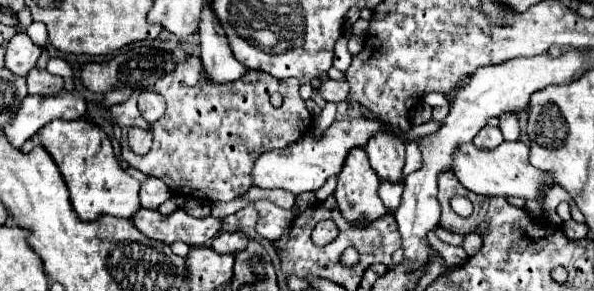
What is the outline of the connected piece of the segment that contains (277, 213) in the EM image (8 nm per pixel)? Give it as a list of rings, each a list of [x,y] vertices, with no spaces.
[[[257,201],[255,209],[259,211],[259,221],[257,221],[257,233],[269,241],[277,241],[293,221],[293,211],[285,211],[275,207],[269,201]]]

